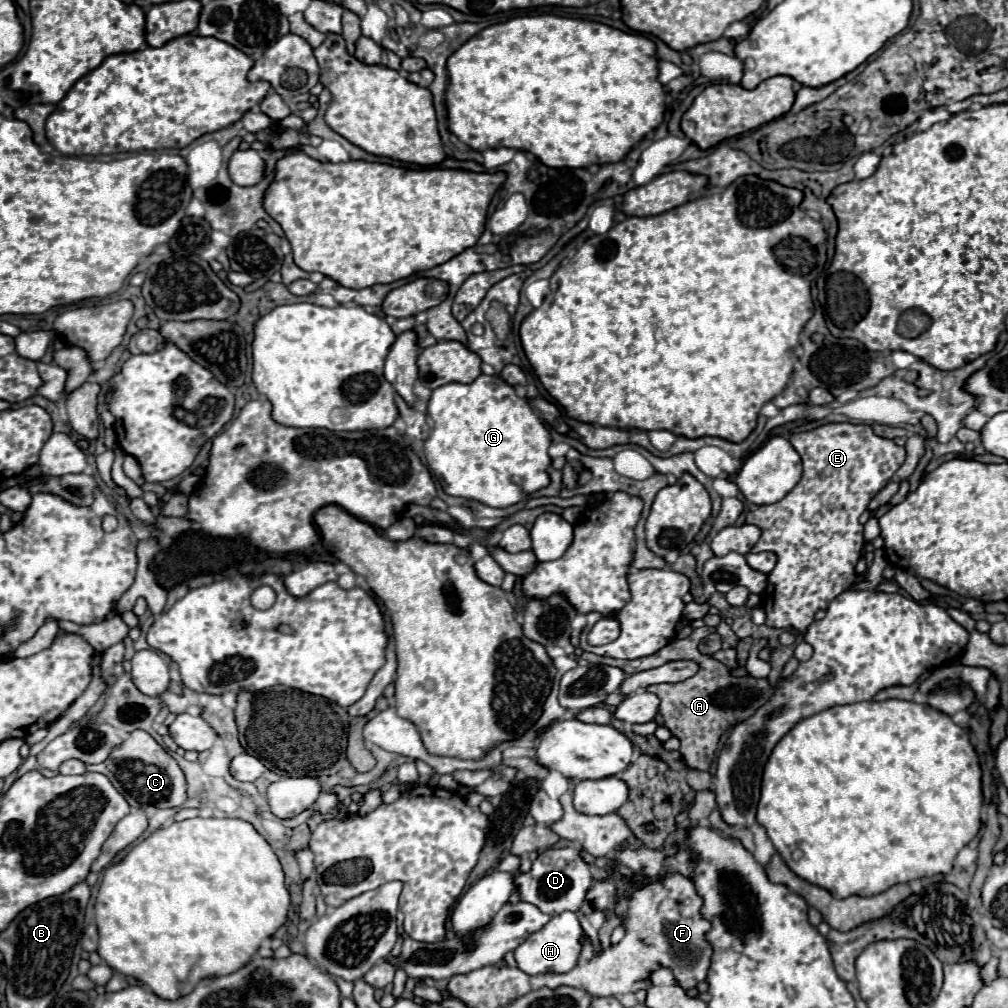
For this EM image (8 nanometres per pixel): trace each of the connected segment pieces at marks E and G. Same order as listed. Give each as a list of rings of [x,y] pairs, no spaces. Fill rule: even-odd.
[[[831,423],[817,427],[813,431],[791,435],[791,445],[803,459],[803,477],[797,487],[779,503],[761,505],[747,513],[747,523],[761,529],[761,539],[753,545],[753,553],[773,551],[777,555],[777,565],[769,573],[767,589],[763,591],[763,607],[767,613],[765,625],[787,629],[795,627],[805,633],[813,621],[815,611],[827,609],[827,605],[851,583],[861,581],[855,577],[855,563],[859,561],[863,549],[863,525],[859,523],[861,513],[867,509],[869,501],[891,481],[895,471],[905,461],[905,447],[895,445],[891,439],[883,439],[873,433],[869,425],[853,423]]]
[[[479,375],[473,383],[469,385],[463,385],[463,383],[447,383],[443,387],[437,387],[429,399],[429,405],[427,405],[427,415],[433,423],[433,429],[431,429],[431,435],[425,439],[425,445],[423,445],[423,451],[425,451],[425,461],[427,461],[427,467],[431,469],[431,473],[439,479],[443,491],[447,495],[453,495],[453,497],[463,497],[463,499],[475,499],[475,501],[481,501],[483,505],[489,505],[489,507],[509,507],[509,505],[515,505],[519,501],[523,501],[525,497],[529,497],[531,493],[543,489],[549,485],[549,473],[547,469],[551,467],[551,457],[547,453],[549,445],[551,445],[551,433],[547,431],[547,427],[543,425],[543,421],[539,419],[539,415],[535,413],[535,409],[531,407],[531,403],[523,397],[519,397],[515,393],[515,389],[505,383],[501,377],[489,377],[489,375]]]

